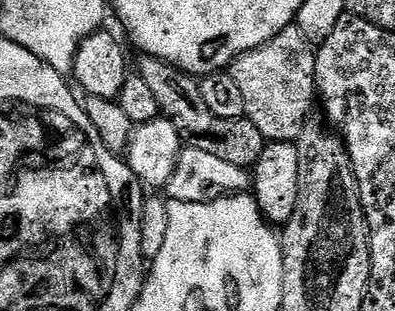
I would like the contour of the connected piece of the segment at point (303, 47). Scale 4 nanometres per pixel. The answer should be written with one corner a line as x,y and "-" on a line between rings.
296,27
281,31
269,43
261,43
248,53
242,53
236,57
229,66
229,71
233,79
237,79
237,87
241,87
241,96
245,99
245,117
246,120
261,131
261,135
268,142
273,141
292,141
299,140
303,133
303,126
308,124
309,117
307,112
311,109
311,104
316,104
317,90
315,87
315,55
316,50
313,45
303,37
302,31

